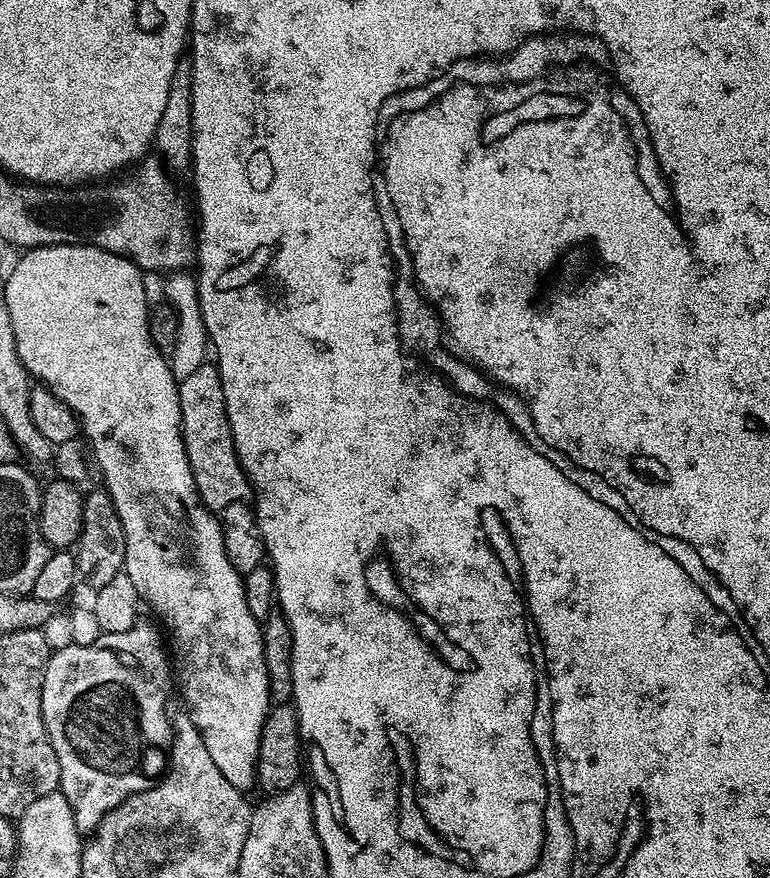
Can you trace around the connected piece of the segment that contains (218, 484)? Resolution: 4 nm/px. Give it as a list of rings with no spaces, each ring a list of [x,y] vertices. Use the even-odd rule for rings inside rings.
[[[206,362],[198,366],[190,378],[179,381],[179,386],[180,433],[184,435],[184,449],[190,462],[196,493],[211,512],[219,514],[226,506],[230,506],[230,502],[247,501],[253,495],[252,485],[240,464],[226,418],[220,369],[215,363]]]

